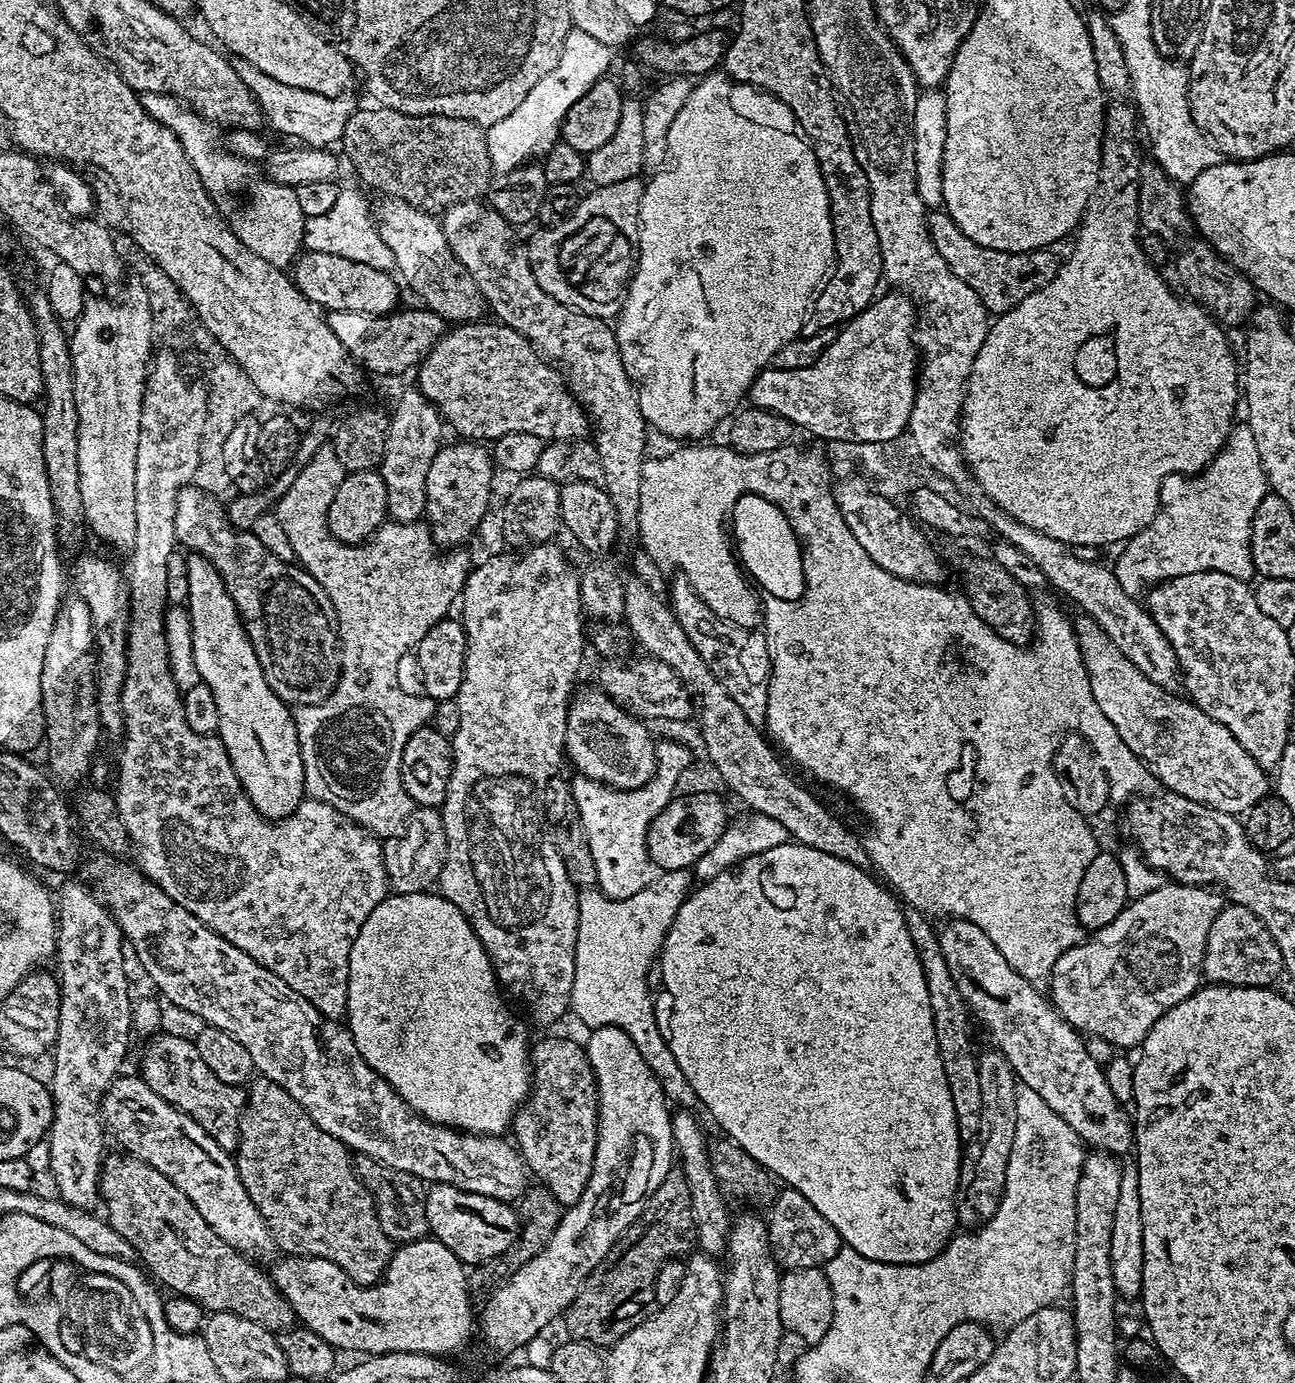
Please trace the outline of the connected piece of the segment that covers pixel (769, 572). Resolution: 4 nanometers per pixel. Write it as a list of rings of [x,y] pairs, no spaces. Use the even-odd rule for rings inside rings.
[[[748,493],[740,497],[744,508],[733,510],[732,524],[734,520],[734,532],[732,528],[732,538],[743,569],[751,576],[751,579],[759,584],[778,602],[788,603],[801,598],[803,592],[807,589],[807,575],[804,566],[802,550],[794,547],[794,542],[790,538],[793,532],[791,525],[785,517],[783,511],[774,505],[770,510],[768,508],[756,508],[756,506],[769,506],[768,501],[764,504],[763,497],[758,494]],[[750,506],[750,508],[748,508]],[[754,506],[754,508],[752,508]],[[768,520],[772,520],[772,548],[762,552],[764,548],[764,534],[768,538]],[[766,554],[770,560],[758,560]]]

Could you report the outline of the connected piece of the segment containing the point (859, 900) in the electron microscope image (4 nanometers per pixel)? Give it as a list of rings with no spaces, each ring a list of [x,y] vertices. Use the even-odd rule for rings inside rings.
[[[799,842],[779,844],[765,852],[755,852],[753,856],[745,856],[739,864],[732,865],[724,872],[715,873],[711,877],[713,880],[706,881],[703,888],[697,887],[689,892],[684,900],[685,902],[690,902],[690,899],[692,899],[690,916],[688,916],[690,918],[688,924],[692,926],[692,930],[678,928],[678,936],[681,938],[678,943],[678,958],[672,964],[658,964],[658,968],[664,975],[664,984],[668,987],[669,994],[672,995],[670,996],[670,1006],[678,1006],[678,1008],[686,1010],[686,1014],[688,1014],[688,1020],[676,1020],[674,1046],[670,1046],[670,1050],[674,1054],[674,1059],[677,1060],[678,1066],[682,1066],[682,1074],[686,1076],[686,1082],[690,1084],[694,1094],[698,1094],[698,1098],[704,1096],[703,1100],[707,1100],[712,1111],[717,1113],[717,1119],[714,1122],[715,1127],[720,1127],[724,1131],[721,1133],[727,1139],[744,1144],[744,1148],[748,1148],[751,1158],[760,1156],[757,1162],[777,1181],[782,1182],[788,1176],[784,1184],[794,1190],[804,1188],[804,1184],[808,1184],[808,1180],[812,1180],[812,1184],[816,1184],[816,1188],[820,1188],[820,1180],[824,1180],[824,1168],[832,1168],[832,1164],[840,1164],[840,1160],[848,1160],[848,1164],[844,1164],[844,1168],[848,1168],[848,1180],[852,1180],[852,1160],[856,1160],[856,1220],[831,1220],[830,1226],[834,1226],[834,1230],[838,1230],[840,1229],[840,1224],[844,1224],[844,1235],[840,1237],[841,1240],[848,1236],[848,1232],[852,1232],[852,1242],[848,1247],[856,1244],[854,1250],[866,1258],[886,1262],[887,1264],[924,1264],[948,1247],[948,1241],[954,1235],[952,1227],[957,1227],[958,1224],[957,1192],[959,1190],[960,1166],[962,1163],[962,1156],[960,1157],[962,1141],[959,1127],[956,1124],[950,1087],[947,1086],[946,1073],[943,1070],[941,1055],[938,1052],[938,1043],[934,1032],[934,1018],[931,1017],[930,999],[926,988],[926,978],[923,974],[922,963],[919,961],[918,950],[915,949],[915,944],[911,941],[910,931],[907,930],[905,909],[900,908],[895,894],[890,889],[883,888],[870,873],[871,871],[859,868],[842,858],[836,858],[834,854],[828,854]],[[725,1100],[734,1100],[739,1107],[732,1114],[728,1114]]]

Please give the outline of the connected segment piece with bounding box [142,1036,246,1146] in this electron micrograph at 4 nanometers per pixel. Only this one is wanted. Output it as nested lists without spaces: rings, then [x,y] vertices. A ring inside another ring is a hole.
[[[160,1036],[149,1044],[144,1052],[144,1076],[143,1083],[148,1084],[166,1102],[170,1102],[181,1112],[187,1114],[191,1120],[198,1122],[202,1130],[217,1141],[235,1146],[240,1142],[240,1115],[244,1112],[246,1096],[239,1087],[224,1084],[202,1062],[195,1043],[191,1039],[183,1040],[180,1036]]]

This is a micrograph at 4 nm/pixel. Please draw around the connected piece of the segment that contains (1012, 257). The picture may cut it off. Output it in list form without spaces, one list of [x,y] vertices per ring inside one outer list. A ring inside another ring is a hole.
[[[932,210],[927,213],[927,224],[929,236],[933,240],[938,253],[946,260],[946,265],[954,272],[971,290],[977,292],[981,302],[989,313],[999,314],[1009,312],[1016,308],[1022,298],[1034,294],[1046,281],[1048,281],[1048,250],[1005,250],[1003,248],[987,248],[970,238],[966,232],[961,230],[960,225],[954,222],[954,218],[947,211]]]

